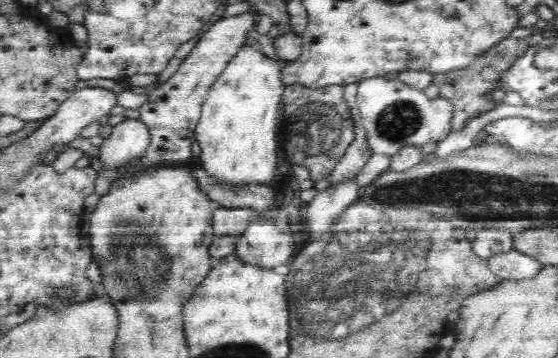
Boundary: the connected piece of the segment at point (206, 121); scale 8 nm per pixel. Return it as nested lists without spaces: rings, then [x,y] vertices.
[[[242,45],[237,53],[229,60],[229,63],[225,66],[225,69],[222,71],[221,75],[213,82],[209,89],[209,93],[205,96],[201,109],[201,117],[199,117],[199,123],[195,129],[195,137],[197,143],[201,148],[200,156],[201,163],[203,163],[203,168],[207,174],[215,179],[220,185],[232,185],[232,187],[243,187],[243,185],[261,185],[273,182],[277,169],[277,151],[278,142],[275,141],[275,129],[277,128],[277,115],[279,115],[279,105],[282,105],[281,99],[283,98],[283,93],[285,85],[281,82],[281,65],[277,65],[275,59],[269,59],[265,57],[261,51],[253,49],[251,45]]]

